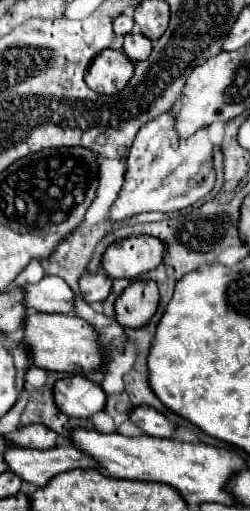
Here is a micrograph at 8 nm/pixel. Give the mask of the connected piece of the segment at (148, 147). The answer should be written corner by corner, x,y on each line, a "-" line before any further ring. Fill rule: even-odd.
169,109
139,129
127,157
123,187
103,221
123,221
147,211
179,211
203,199
213,185
213,143
207,137
207,127
195,131
187,139
181,139
175,131
175,111

